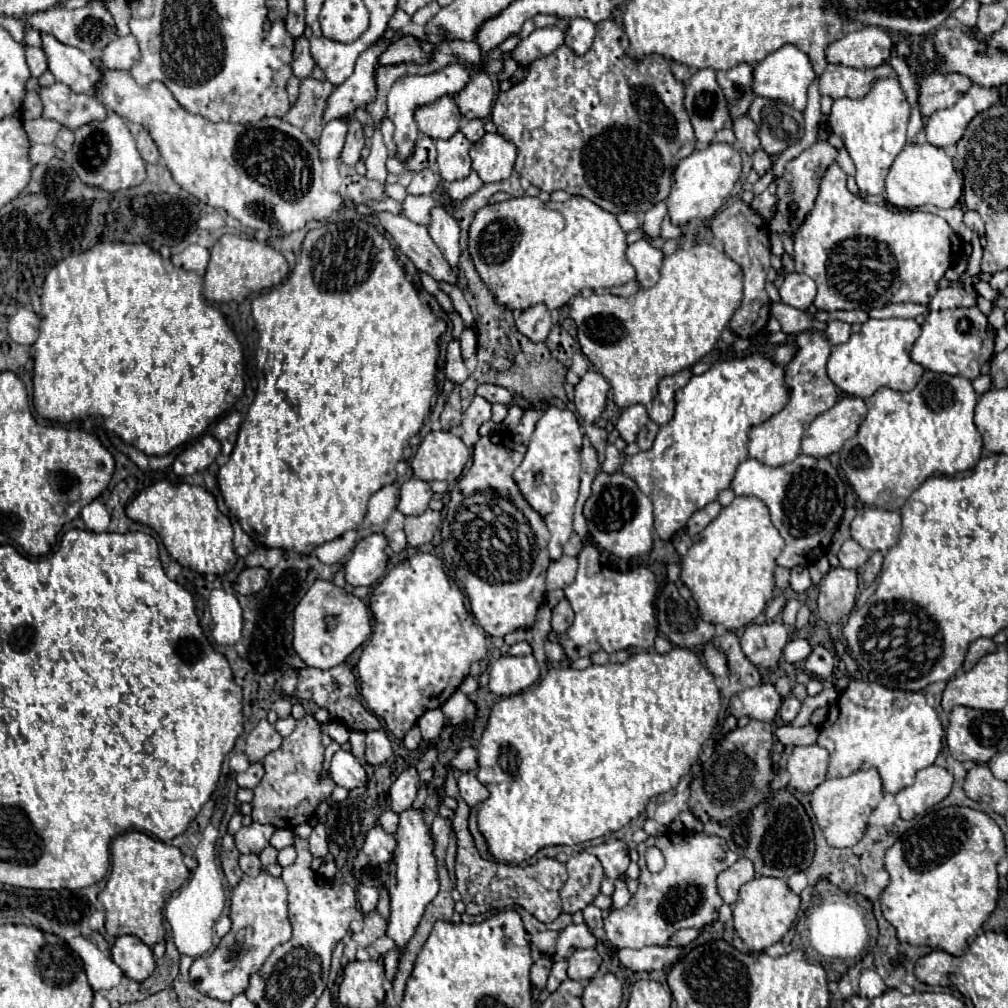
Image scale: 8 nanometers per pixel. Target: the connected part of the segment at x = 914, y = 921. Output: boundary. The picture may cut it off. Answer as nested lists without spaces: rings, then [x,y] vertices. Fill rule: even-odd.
[[[950,806],[920,818],[888,848],[884,858],[890,884],[880,902],[884,918],[896,928],[896,938],[962,956],[996,908],[996,864],[1004,850],[1004,834],[984,812]]]

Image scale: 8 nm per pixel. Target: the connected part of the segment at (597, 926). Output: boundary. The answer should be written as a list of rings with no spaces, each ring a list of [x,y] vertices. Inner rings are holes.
[[[590,904],[588,908],[584,908],[584,922],[590,926],[592,934],[598,940],[604,940],[604,928],[602,928],[602,910],[594,904]]]

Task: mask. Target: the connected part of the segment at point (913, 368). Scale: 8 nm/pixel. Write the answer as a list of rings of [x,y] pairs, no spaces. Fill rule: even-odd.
[[[870,318],[868,322],[862,324],[862,330],[858,334],[850,336],[846,344],[832,348],[828,360],[828,376],[848,396],[868,398],[882,386],[898,392],[908,392],[916,386],[918,378],[926,371],[926,368],[910,360],[910,350],[918,336],[920,336],[920,326],[916,324],[916,320]]]

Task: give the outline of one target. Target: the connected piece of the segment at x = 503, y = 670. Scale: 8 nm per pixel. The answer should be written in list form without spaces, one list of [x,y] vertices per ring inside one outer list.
[[[502,656],[490,666],[490,692],[496,696],[518,694],[540,676],[534,656]]]

